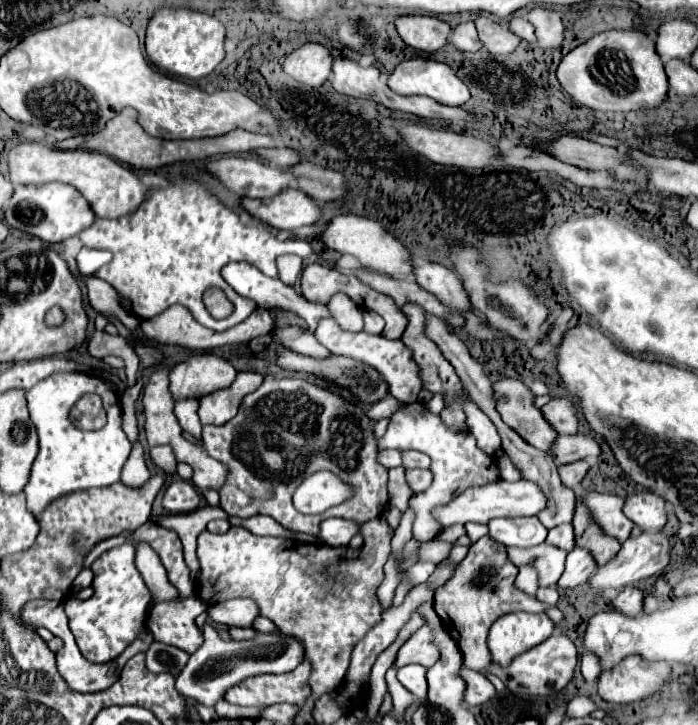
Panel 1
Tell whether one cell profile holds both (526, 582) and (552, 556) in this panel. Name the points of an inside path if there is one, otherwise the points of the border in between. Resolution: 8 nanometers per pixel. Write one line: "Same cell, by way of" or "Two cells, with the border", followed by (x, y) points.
Two cells, with the border (518, 566), (525, 563), (534, 564), (539, 574), (540, 587)

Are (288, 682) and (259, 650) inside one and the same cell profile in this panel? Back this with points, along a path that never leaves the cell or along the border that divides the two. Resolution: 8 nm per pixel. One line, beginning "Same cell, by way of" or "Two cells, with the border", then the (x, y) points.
Two cells, with the border (223, 698), (227, 689), (245, 679), (262, 674), (280, 675), (290, 673), (306, 660)

